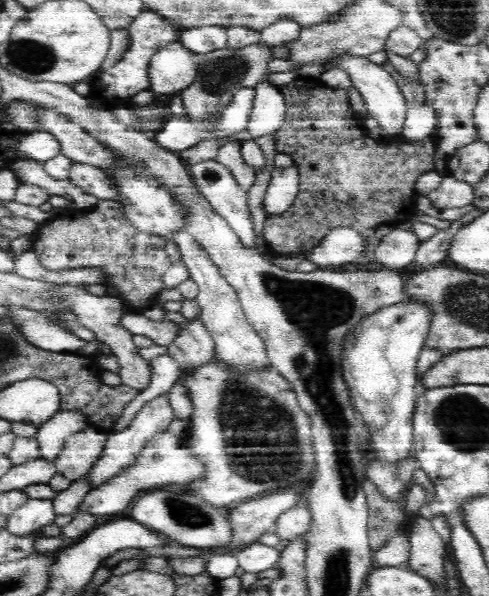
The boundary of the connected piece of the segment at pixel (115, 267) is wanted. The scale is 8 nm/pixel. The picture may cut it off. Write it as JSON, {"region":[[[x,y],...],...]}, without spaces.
{"region":[[[99,200],[91,208],[63,208],[58,215],[41,225],[33,239],[34,250],[44,267],[51,270],[76,269],[77,267],[102,268],[108,274],[105,285],[120,290],[120,295],[117,297],[124,302],[126,311],[142,315],[146,308],[157,303],[156,296],[163,290],[162,276],[166,273],[167,267],[173,263],[166,253],[166,242],[167,239],[160,236],[140,232],[126,217],[123,205],[113,200]]]}

